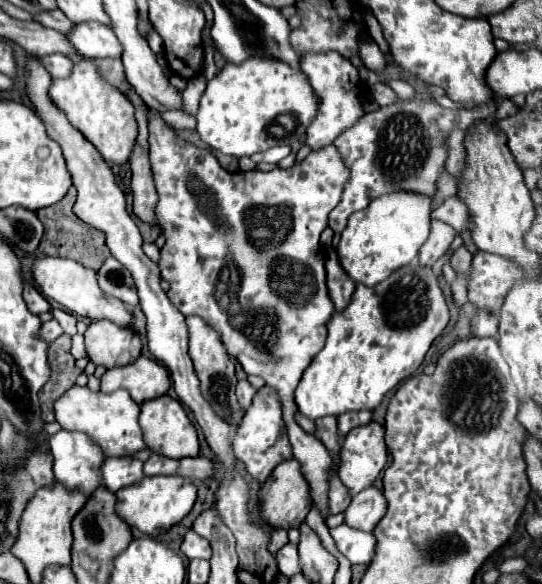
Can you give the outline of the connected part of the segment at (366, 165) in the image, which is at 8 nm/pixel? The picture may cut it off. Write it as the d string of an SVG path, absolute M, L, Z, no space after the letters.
M496 97L488 104L472 110L446 110L438 104L428 104L416 98L414 102L400 100L392 106L364 114L348 132L334 140L334 146L350 168L350 180L346 182L340 204L330 212L330 228L340 234L350 214L364 210L370 200L386 192L412 190L420 194L434 194L440 170L446 162L444 140L450 130L456 126L460 130L468 130L474 120L493 116L496 109Z

